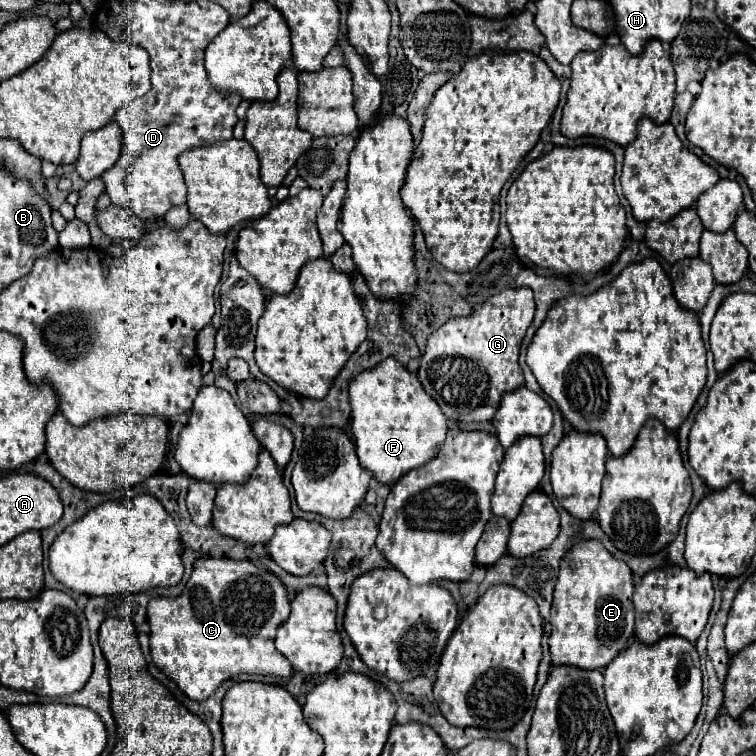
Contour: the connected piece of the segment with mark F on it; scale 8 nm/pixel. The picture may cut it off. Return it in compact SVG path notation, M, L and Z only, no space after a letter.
M384 360L380 368L364 372L352 380L352 432L356 454L362 468L372 472L382 484L396 484L400 476L432 460L444 444L448 422L440 406L424 392L416 374L408 372L396 360Z

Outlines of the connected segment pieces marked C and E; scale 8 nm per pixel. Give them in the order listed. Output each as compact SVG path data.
M200 558L194 564L194 572L178 598L152 598L148 604L150 624L150 650L154 664L172 678L178 688L196 702L208 700L216 694L224 680L238 674L272 674L280 678L294 676L292 664L282 656L276 646L276 630L290 616L288 590L268 570L262 570L250 560L230 558Z
M582 540L564 554L550 614L552 666L576 666L584 670L606 668L634 634L632 608L634 580L626 562L616 560L600 540Z

